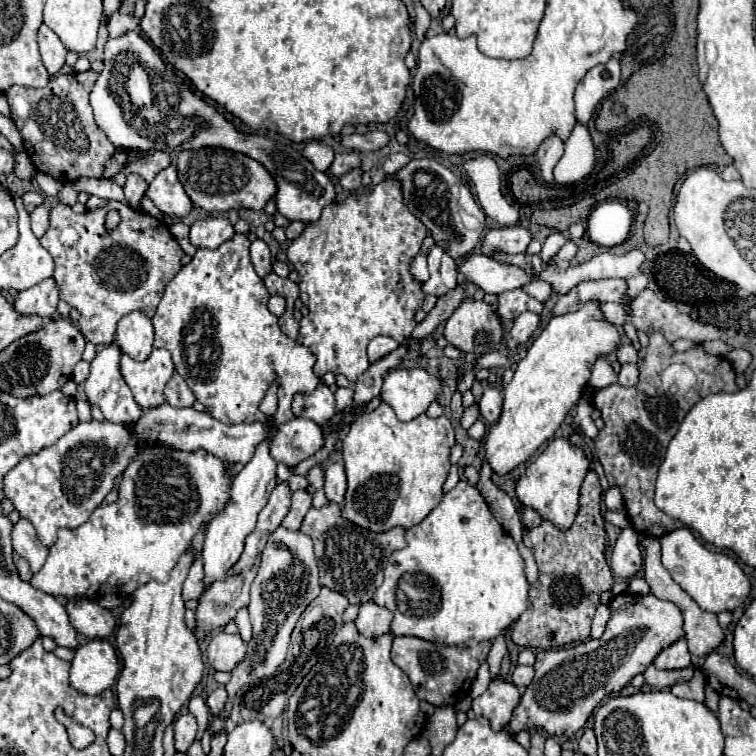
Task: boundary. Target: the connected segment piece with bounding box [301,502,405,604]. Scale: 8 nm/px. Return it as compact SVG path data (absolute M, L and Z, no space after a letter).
M329 502L323 508L311 508L301 524L301 532L311 536L315 544L315 558L319 562L319 582L325 588L345 594L349 604L367 604L383 582L383 570L389 556L405 546L405 530L393 528L385 534L363 530L341 518L339 504Z

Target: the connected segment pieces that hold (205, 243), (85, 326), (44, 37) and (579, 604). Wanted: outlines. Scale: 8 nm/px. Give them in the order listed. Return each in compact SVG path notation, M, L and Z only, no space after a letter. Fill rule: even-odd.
M207 218L193 222L189 240L195 248L217 250L223 242L233 238L233 234L235 230L227 218Z
M117 200L83 214L73 212L65 204L53 206L51 226L41 238L41 246L55 260L53 278L59 288L59 298L79 310L79 330L89 342L101 346L115 340L117 322L125 314L133 310L141 310L149 318L155 314L167 282L181 268L183 256L175 236L163 222ZM109 210L117 210L121 216L121 222L111 230L105 224Z
M45 24L39 28L37 40L39 40L39 52L41 52L41 58L43 58L43 64L49 72L49 76L55 76L65 64L67 50L61 44L61 40L57 38L57 34L53 34Z
M589 470L581 484L579 512L577 512L575 524L567 532L561 532L551 522L541 522L537 528L527 530L527 534L523 536L525 546L529 546L535 554L535 560L539 566L539 578L535 584L529 586L529 606L517 618L511 630L511 640L517 646L547 650L547 648L569 646L573 642L583 642L585 638L589 638L591 620L597 606L601 604L601 594L611 590L613 586L613 572L605 560L605 528L603 528L603 516L601 516L601 494L603 490L599 484L599 476L595 470Z

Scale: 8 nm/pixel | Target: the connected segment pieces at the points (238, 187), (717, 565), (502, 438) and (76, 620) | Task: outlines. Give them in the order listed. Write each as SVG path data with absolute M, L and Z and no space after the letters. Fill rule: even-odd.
M223 148L183 150L177 156L177 168L179 182L183 184L191 202L207 212L227 212L239 208L261 210L267 200L273 198L277 192L277 184L273 182L265 166L245 154L237 154Z
M679 528L661 536L661 548L661 564L667 568L671 578L699 604L701 610L713 614L733 612L749 596L751 584L739 564L723 552L711 552L701 546L689 528Z
M587 302L579 312L553 316L519 362L513 380L503 388L503 412L485 436L485 460L495 474L505 476L525 464L555 434L567 412L579 402L581 390L589 380L589 366L619 346L619 330L603 322L599 306L597 302Z
M87 598L69 600L65 608L69 610L71 626L89 640L107 638L115 630L113 614L107 608L99 606L95 600L87 600Z

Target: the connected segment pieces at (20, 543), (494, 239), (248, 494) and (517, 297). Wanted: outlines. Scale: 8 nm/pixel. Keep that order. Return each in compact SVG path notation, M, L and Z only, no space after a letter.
M21 518L13 526L11 538L13 538L13 550L31 564L33 572L39 572L41 566L45 564L45 558L47 558L47 546L43 546L37 540L33 524L27 518Z
M509 226L509 228L493 228L485 234L481 244L483 254L493 252L507 252L507 254L525 254L531 242L531 232L523 226Z
M273 382L265 394L265 398L259 404L259 410L267 416L265 422L265 430L267 430L267 438L257 446L255 456L251 458L249 464L243 466L243 470L233 478L231 482L231 492L229 492L229 502L227 506L213 516L213 520L207 526L207 536L205 536L205 544L201 550L201 560L205 564L205 584L215 582L217 578L225 578L225 572L239 560L241 552L243 552L243 544L247 534L253 532L253 526L257 522L257 514L265 508L271 492L277 486L277 462L273 460L273 456L269 454L271 448L271 440L277 434L277 424L275 424L275 412L277 412L277 382Z
M521 288L503 292L497 296L497 300L499 300L497 312L503 320L515 320L521 312L535 312L535 314L543 312L543 304L539 300L535 300L533 296L529 296Z

